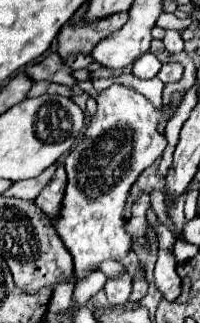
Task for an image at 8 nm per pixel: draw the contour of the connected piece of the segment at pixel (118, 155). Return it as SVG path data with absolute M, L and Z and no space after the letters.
M111 85L109 89L101 91L97 97L97 113L93 115L89 127L85 129L83 137L75 143L75 149L65 159L65 169L67 169L67 191L63 199L63 209L57 221L53 221L55 231L59 233L61 241L73 255L75 263L75 275L77 279L85 279L91 273L97 271L97 265L113 259L113 261L123 261L129 251L131 251L131 237L123 229L123 205L127 201L129 189L139 177L143 169L147 169L167 147L167 137L165 133L159 133L159 123L163 119L163 109L157 109L145 95L137 93L133 87L127 85Z

